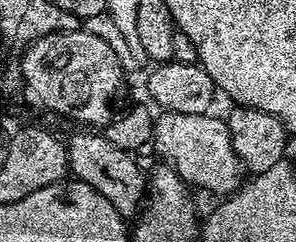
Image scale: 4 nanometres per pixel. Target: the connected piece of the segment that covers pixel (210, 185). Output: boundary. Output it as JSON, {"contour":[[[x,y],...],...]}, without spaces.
{"contour":[[[163,112],[155,122],[153,148],[159,151],[163,159],[160,161],[166,162],[192,189],[204,188],[219,196],[215,198],[226,198],[241,187],[241,165],[231,145],[227,121],[220,117],[218,120],[215,114],[198,116]]]}

